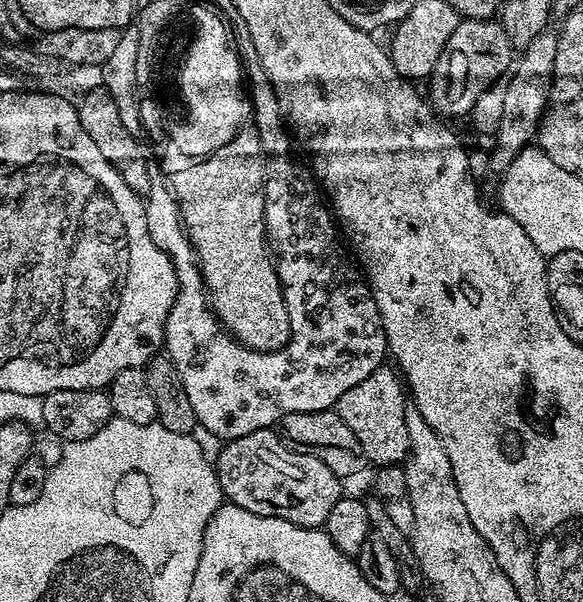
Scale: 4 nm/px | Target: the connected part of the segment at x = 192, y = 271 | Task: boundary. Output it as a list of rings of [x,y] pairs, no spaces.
[[[276,158],[273,162],[271,159],[264,168],[264,232],[274,255],[280,286],[284,290],[292,333],[288,337],[288,345],[282,350],[271,350],[265,354],[252,350],[236,341],[221,326],[209,303],[192,242],[184,233],[180,206],[176,203],[171,185],[161,182],[152,186],[144,198],[144,211],[150,240],[166,252],[176,273],[176,299],[164,321],[163,349],[171,358],[174,368],[178,368],[178,376],[182,376],[182,388],[186,388],[186,397],[194,408],[197,423],[210,428],[214,436],[222,440],[241,438],[250,432],[275,427],[280,418],[290,412],[309,414],[315,410],[331,410],[346,388],[354,388],[354,384],[358,384],[358,380],[366,380],[374,368],[385,365],[388,341],[376,301],[372,298],[365,275],[353,259],[353,263],[348,259],[336,235],[337,223],[333,211],[311,169],[298,167],[288,158]]]

